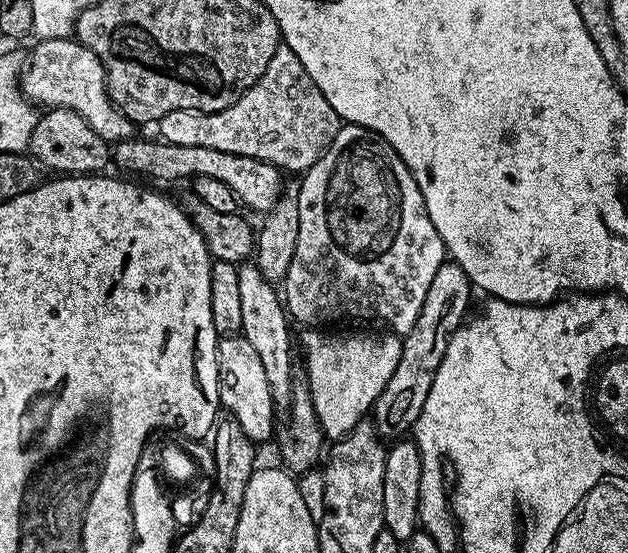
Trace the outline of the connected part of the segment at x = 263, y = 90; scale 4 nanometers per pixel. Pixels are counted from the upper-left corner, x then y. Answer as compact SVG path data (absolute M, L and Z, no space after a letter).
M282 46L276 51L274 58L270 58L270 66L266 66L266 74L262 74L262 78L258 78L258 82L254 86L250 86L250 90L246 90L246 94L242 94L242 98L238 98L238 102L234 102L234 106L221 112L170 110L170 114L166 114L158 122L158 129L160 128L158 136L159 139L170 142L174 146L211 146L213 150L226 150L230 154L242 154L246 158L258 158L262 162L270 162L275 168L283 170L285 173L292 172L288 174L303 174L310 166L314 166L314 162L318 162L318 158L322 158L322 154L330 146L330 142L334 142L341 127L340 115L336 113L334 106L330 106L330 102L326 102L326 94L322 94L322 90L318 90L314 78L310 78L310 74L306 74L306 66L302 66L302 62L298 62L298 54L294 54L294 50L290 50L287 46Z

